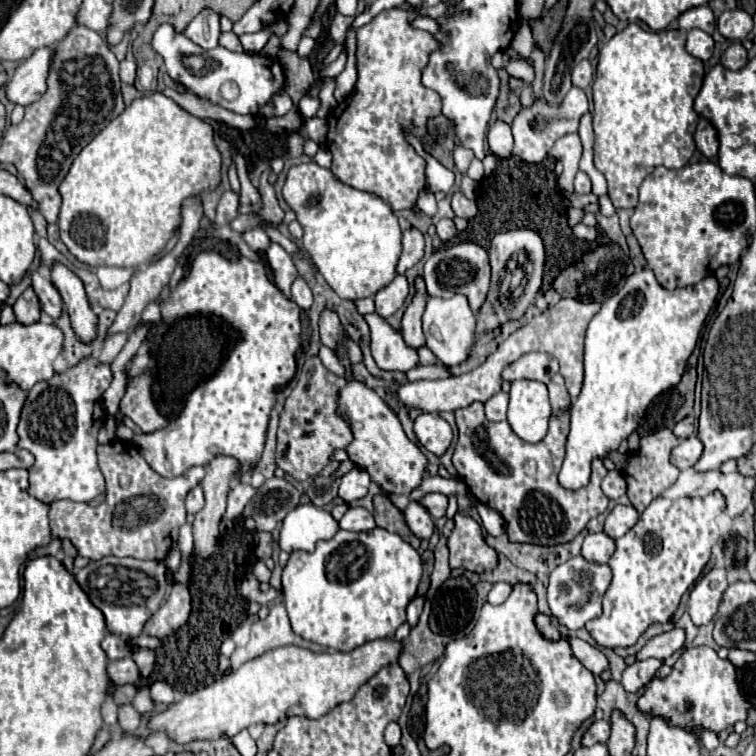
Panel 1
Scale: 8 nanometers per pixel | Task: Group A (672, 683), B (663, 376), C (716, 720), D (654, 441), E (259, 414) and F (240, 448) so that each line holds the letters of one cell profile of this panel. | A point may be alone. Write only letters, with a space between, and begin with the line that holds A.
A C
B
D
E F

